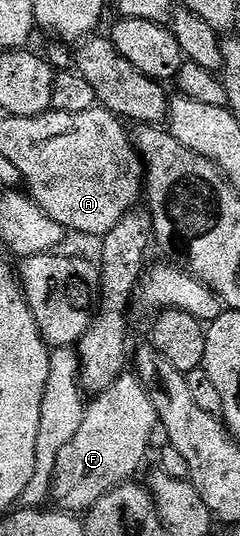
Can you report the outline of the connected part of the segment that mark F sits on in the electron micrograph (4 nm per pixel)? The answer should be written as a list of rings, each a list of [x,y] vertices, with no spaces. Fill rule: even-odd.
[[[119,376],[107,390],[84,409],[82,426],[78,434],[58,450],[58,462],[52,475],[51,503],[59,511],[73,514],[87,513],[98,498],[110,494],[112,488],[131,481],[132,476],[150,455],[150,433],[158,423],[154,402],[150,402],[148,389],[139,376]]]

